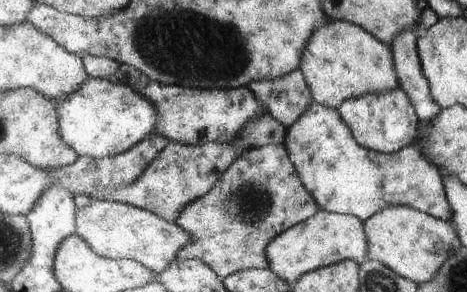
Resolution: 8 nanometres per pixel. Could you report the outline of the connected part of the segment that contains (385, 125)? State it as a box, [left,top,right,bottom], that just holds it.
[337,86,419,153]

